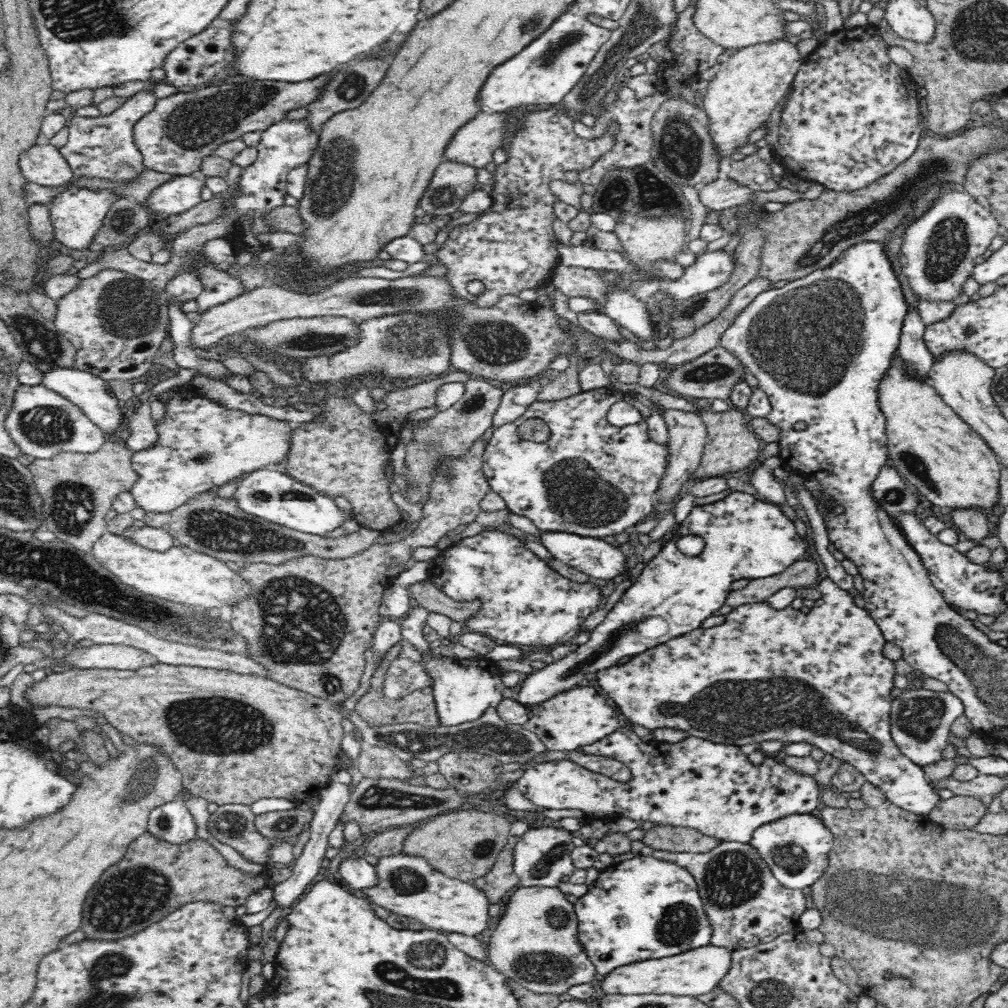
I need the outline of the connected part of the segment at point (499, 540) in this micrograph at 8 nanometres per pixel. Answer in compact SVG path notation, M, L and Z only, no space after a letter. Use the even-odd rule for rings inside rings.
M482 531L475 536L462 538L456 544L442 550L434 559L428 561L428 574L431 582L444 594L456 602L472 602L480 600L482 609L464 622L474 633L489 636L499 644L517 645L524 648L530 646L552 646L574 642L582 623L592 612L596 612L600 604L601 583L596 578L588 582L574 582L540 559L526 547L520 535L515 532Z

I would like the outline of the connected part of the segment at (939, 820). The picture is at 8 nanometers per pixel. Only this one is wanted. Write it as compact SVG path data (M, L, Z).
M954 795L940 801L928 814L930 820L943 828L965 832L980 824L987 806L973 796Z

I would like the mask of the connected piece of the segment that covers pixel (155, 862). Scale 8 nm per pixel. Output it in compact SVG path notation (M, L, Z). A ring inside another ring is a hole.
M146 831L144 834L141 834L138 838L136 838L136 842L132 842L132 846L128 846L128 852L126 852L126 856L118 862L118 864L114 864L114 866L110 866L104 874L102 874L102 878L96 882L96 886L90 890L90 894L88 894L88 898L86 898L86 902L84 902L84 918L82 918L82 930L86 932L86 936L88 938L92 938L92 940L96 940L96 938L104 938L104 940L116 940L116 938L124 938L124 936L130 936L130 934L136 934L136 932L140 932L140 930L144 930L144 928L148 928L150 924L154 924L154 922L160 922L162 918L164 918L167 914L170 914L172 911L178 910L181 906L191 902L215 902L224 906L242 906L242 904L246 904L247 898L254 894L257 890L266 888L267 886L270 889L274 888L272 885L267 885L268 875L265 871L258 875L247 874L238 870L238 868L234 868L234 866L230 866L228 862L222 857L222 854L211 845L208 841L204 841L202 839L194 838L190 840L190 842L186 842L184 844L172 844L171 842L166 842L165 840L160 840L156 838L150 831Z

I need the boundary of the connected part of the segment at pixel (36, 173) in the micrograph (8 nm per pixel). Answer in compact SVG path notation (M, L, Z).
M49 142L36 144L24 152L19 158L19 165L30 183L60 188L75 178L68 161Z

